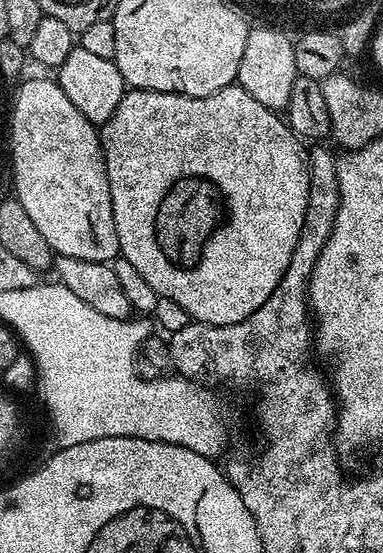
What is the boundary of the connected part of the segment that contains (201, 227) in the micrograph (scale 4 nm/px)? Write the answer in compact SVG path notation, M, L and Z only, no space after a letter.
M236 82L206 96L184 96L178 92L129 88L119 106L115 106L115 112L107 118L105 124L100 125L99 135L101 155L105 157L105 173L111 190L111 210L115 214L119 255L127 258L127 262L131 262L131 266L135 266L135 270L143 274L143 279L151 285L151 290L157 292L158 297L169 298L181 306L189 315L190 321L231 326L251 318L251 314L255 314L255 310L259 310L259 306L263 306L263 302L267 302L267 298L275 294L275 286L279 286L291 262L291 254L295 254L300 231L303 230L308 206L309 161L306 149L301 149L302 137L274 109L263 106L263 102L255 102L255 98L251 98L251 94L247 94L247 90L243 90Z

